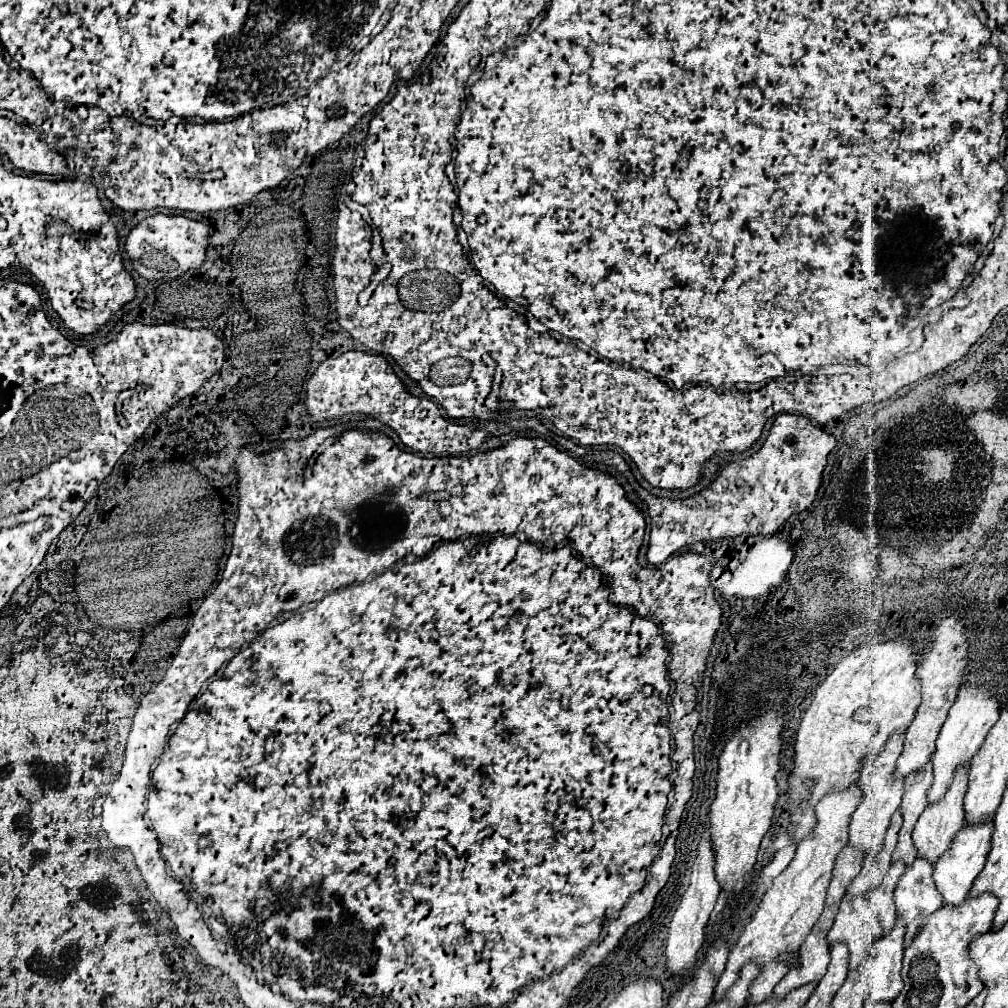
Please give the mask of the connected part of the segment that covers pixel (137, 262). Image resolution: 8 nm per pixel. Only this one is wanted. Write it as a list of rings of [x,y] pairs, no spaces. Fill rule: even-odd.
[[[155,214],[139,222],[125,238],[125,252],[133,264],[133,270],[147,280],[173,280],[179,274],[199,268],[207,250],[207,226],[177,214]],[[143,234],[145,242],[139,242]]]

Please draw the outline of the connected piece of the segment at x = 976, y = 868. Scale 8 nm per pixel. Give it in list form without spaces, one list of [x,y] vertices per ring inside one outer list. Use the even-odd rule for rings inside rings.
[[[991,822],[987,826],[983,824],[981,828],[967,828],[965,826],[959,832],[959,836],[955,836],[949,852],[945,852],[945,856],[941,856],[941,860],[937,860],[933,880],[935,880],[937,890],[943,896],[947,906],[959,906],[967,898],[967,894],[969,894],[969,890],[973,886],[973,880],[977,878],[977,874],[985,866],[989,844],[991,844],[991,830],[993,830]]]

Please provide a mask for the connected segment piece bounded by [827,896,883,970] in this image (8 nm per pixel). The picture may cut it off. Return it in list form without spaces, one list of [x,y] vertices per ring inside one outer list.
[[[843,898],[839,914],[827,934],[827,944],[845,942],[849,946],[849,970],[859,968],[869,956],[869,948],[881,938],[881,924],[877,924],[877,914],[869,908],[869,900]]]

